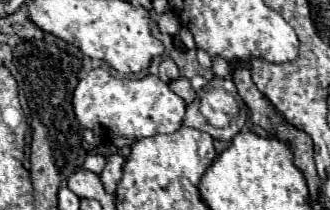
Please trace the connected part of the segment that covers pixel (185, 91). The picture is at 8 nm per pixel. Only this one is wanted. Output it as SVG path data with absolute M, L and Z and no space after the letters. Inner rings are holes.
M181 75L179 79L175 79L175 81L171 81L169 87L171 87L179 97L183 97L187 105L195 99L195 89L191 87L191 81L189 81L187 77L183 77L183 75Z

